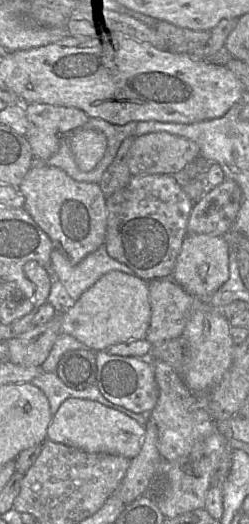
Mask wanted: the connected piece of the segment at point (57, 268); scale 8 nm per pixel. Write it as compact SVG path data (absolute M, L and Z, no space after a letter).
M103 245L85 256L79 263L72 265L64 254L52 250L50 264L46 265L51 285L58 281L66 290L68 307L79 298L81 293L108 272L117 271L134 275L125 264L111 259Z

